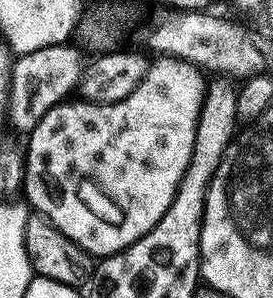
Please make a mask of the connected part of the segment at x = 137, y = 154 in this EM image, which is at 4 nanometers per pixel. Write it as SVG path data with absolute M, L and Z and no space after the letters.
M162 55L151 60L148 75L140 83L140 87L136 87L136 91L132 91L132 95L128 95L116 103L97 105L85 99L77 99L78 101L67 99L62 104L52 107L42 116L40 123L36 123L36 127L30 130L28 134L30 142L24 145L26 159L24 197L27 197L25 200L31 206L34 204L33 208L37 212L48 215L48 219L52 219L54 226L60 231L64 231L64 235L68 235L68 239L72 239L72 243L79 245L85 253L95 259L111 257L112 254L119 253L121 249L127 249L129 245L136 243L144 235L148 235L148 231L152 231L152 227L156 227L156 223L160 223L164 211L168 211L168 207L180 187L180 179L184 179L184 171L188 171L188 163L192 159L192 147L196 143L198 116L202 110L202 99L208 84L207 78L204 79L202 76L204 73L199 66L181 61L178 57Z

